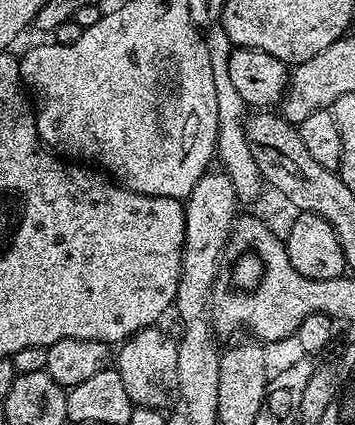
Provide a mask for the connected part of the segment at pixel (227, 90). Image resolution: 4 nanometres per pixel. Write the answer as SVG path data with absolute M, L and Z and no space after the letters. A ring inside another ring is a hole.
M216 23L206 26L205 38L209 47L212 74L215 76L213 85L217 94L218 139L215 157L222 165L220 165L222 172L230 179L236 200L243 206L243 204L255 202L261 193L261 187L263 188L259 168L256 165L256 160L253 159L247 136L244 133L247 106L241 99L241 95L238 95L234 90L233 84L226 84L224 78L220 76L220 73L225 73L229 69L229 55L233 48L229 35L225 35L222 24Z

